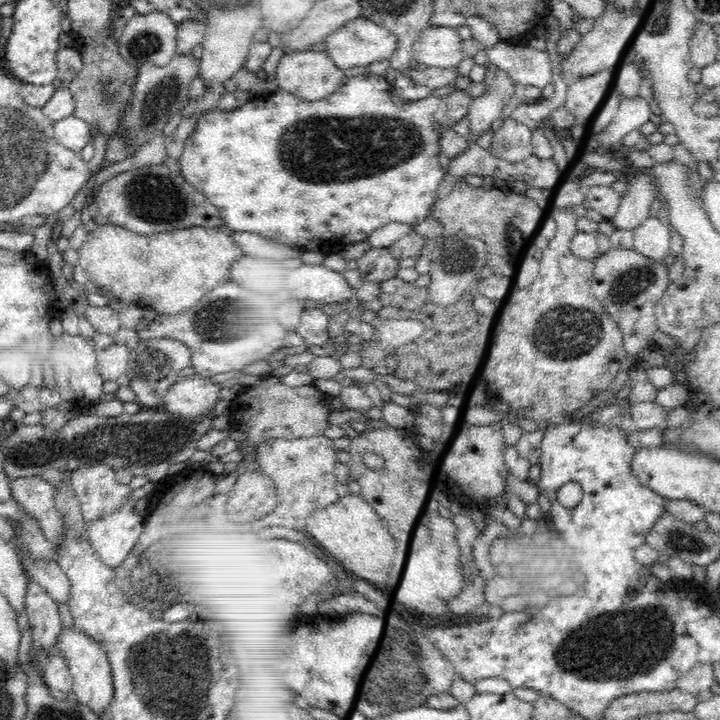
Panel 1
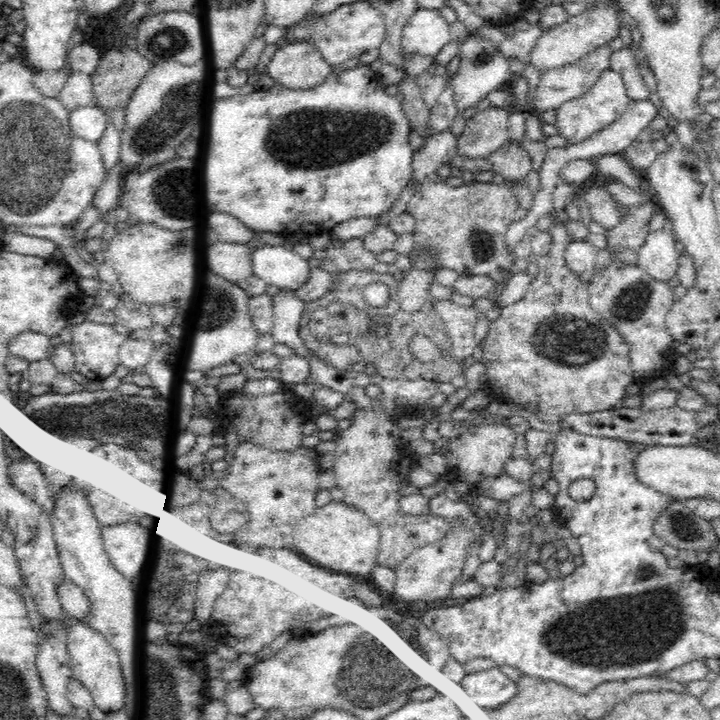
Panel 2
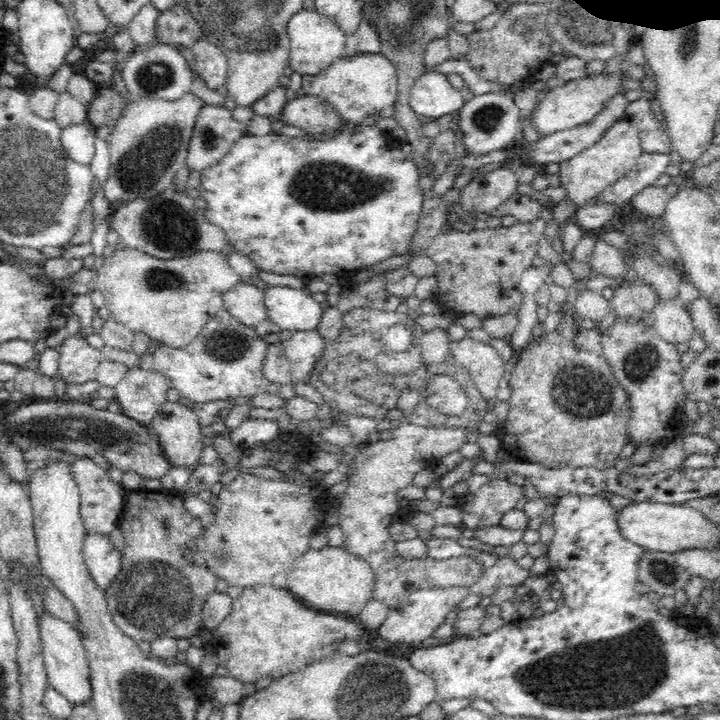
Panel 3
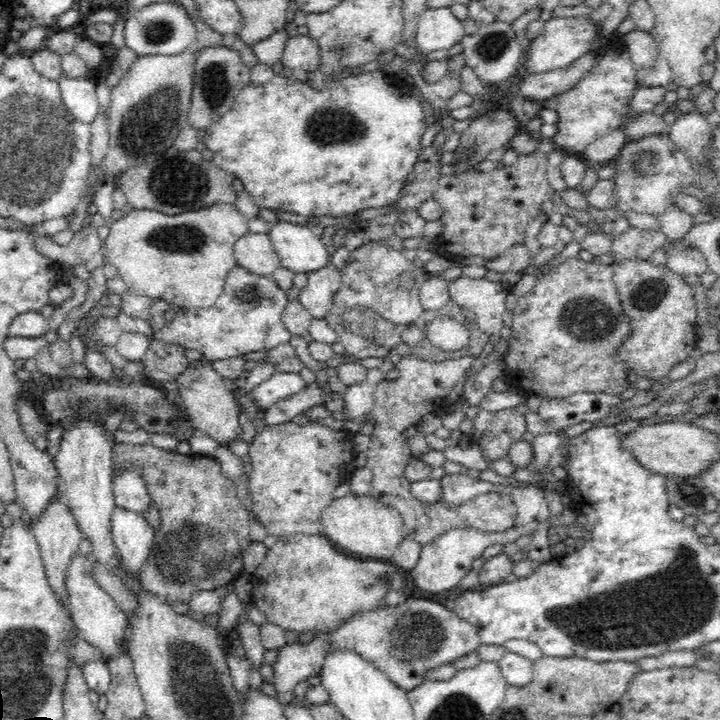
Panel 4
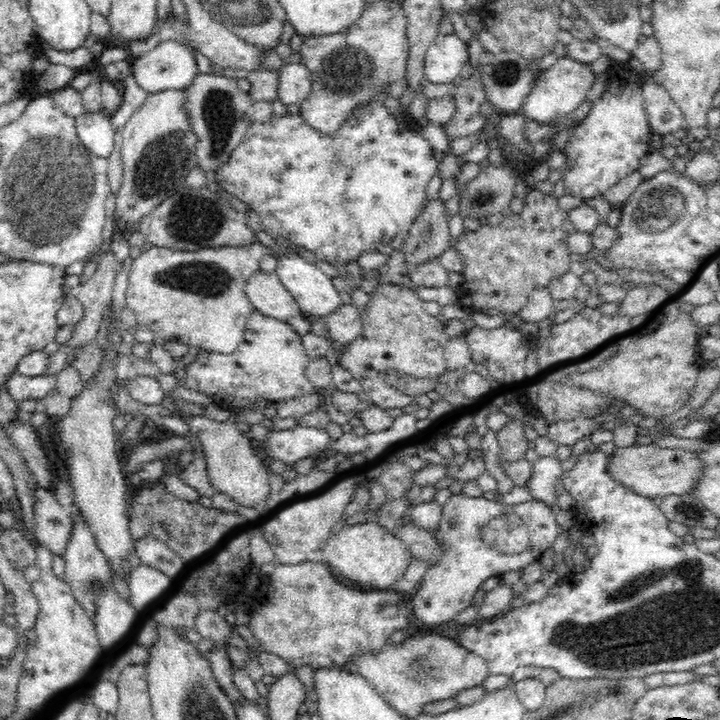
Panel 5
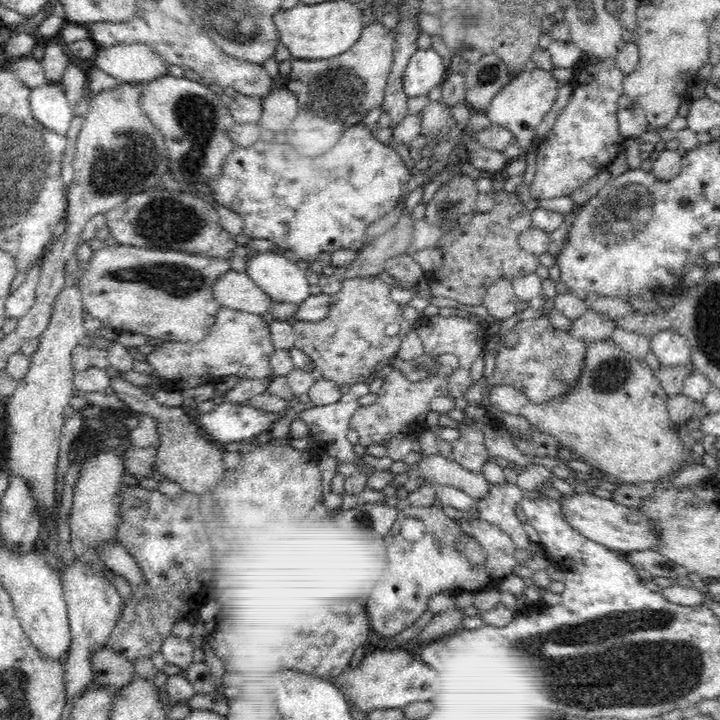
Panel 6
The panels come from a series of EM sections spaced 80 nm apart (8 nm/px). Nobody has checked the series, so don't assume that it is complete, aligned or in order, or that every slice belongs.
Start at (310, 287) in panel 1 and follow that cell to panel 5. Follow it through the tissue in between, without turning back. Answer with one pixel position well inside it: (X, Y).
(314, 291)

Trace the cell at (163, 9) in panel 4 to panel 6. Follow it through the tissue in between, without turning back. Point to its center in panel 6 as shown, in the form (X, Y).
(137, 63)

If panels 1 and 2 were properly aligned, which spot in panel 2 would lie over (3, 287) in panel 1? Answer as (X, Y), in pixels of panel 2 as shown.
(28, 285)

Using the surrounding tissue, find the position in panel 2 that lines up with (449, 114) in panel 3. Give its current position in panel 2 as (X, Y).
(439, 51)

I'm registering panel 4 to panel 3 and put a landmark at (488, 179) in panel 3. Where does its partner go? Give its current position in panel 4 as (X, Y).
(495, 117)

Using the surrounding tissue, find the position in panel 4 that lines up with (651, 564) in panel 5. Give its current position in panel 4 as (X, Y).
(642, 545)

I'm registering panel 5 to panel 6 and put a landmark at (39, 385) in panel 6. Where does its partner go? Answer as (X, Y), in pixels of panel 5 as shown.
(89, 398)

